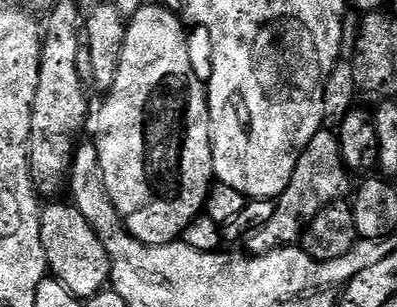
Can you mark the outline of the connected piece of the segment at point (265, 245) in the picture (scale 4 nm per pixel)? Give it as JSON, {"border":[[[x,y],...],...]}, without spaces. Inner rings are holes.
{"border":[[[333,134],[324,136],[305,148],[299,162],[295,162],[295,174],[291,174],[291,182],[287,182],[287,190],[283,190],[283,194],[277,197],[270,221],[248,237],[247,245],[249,244],[250,253],[260,254],[271,252],[276,248],[296,245],[301,239],[305,226],[313,221],[315,214],[319,214],[331,204],[344,201],[350,195],[351,176],[345,165],[341,163],[337,137]]]}

